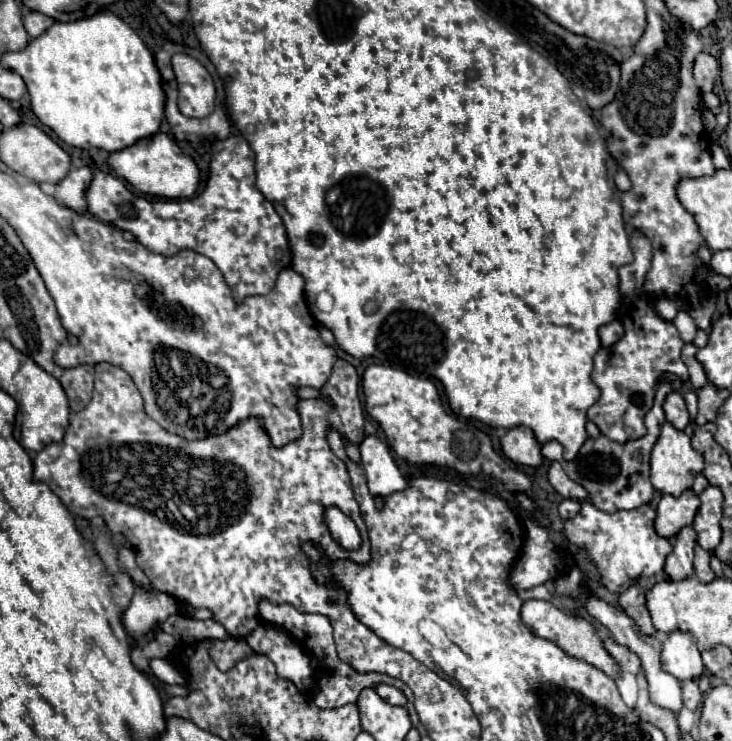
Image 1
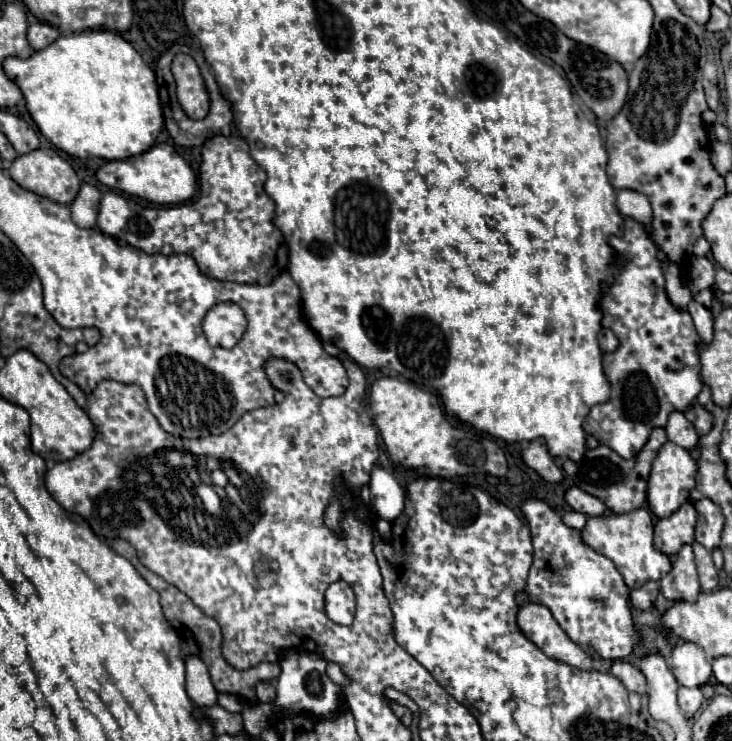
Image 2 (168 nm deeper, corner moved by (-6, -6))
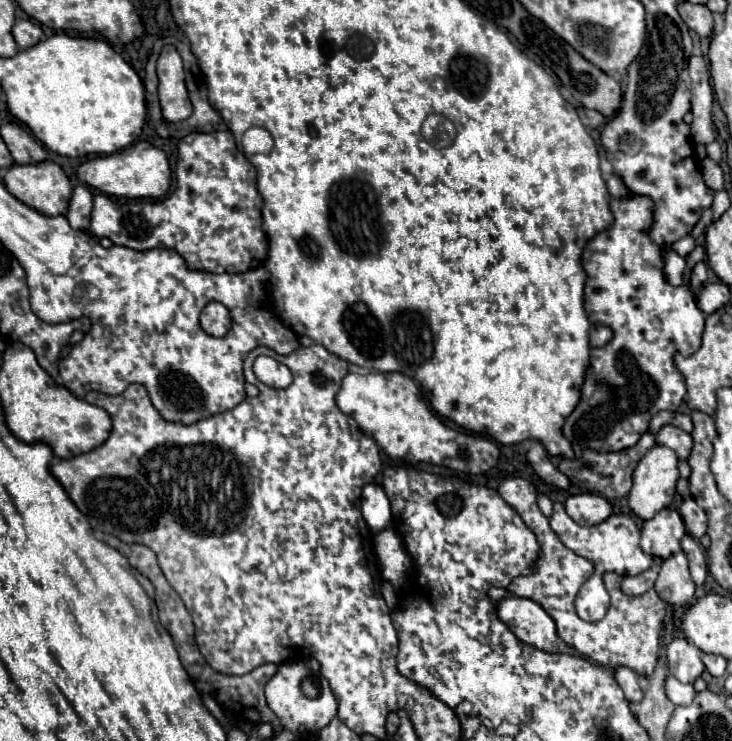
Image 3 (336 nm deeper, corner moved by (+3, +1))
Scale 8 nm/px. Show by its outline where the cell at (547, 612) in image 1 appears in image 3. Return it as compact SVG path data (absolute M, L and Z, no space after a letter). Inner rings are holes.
M509 596L497 604L499 618L515 632L515 636L539 650L557 654L557 626L553 618L533 600Z

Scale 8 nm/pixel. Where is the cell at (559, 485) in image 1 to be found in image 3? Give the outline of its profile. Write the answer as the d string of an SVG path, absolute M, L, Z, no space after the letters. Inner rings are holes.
M575 494L565 500L567 514L579 524L599 524L611 514L611 504L599 494Z

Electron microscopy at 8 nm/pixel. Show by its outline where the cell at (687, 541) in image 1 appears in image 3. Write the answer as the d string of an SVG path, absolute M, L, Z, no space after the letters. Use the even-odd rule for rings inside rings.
M675 552L663 560L655 590L663 602L673 606L687 606L695 600L695 584L689 576L685 552Z

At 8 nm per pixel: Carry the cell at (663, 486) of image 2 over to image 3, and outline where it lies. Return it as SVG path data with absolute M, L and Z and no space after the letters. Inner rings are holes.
M655 444L637 464L637 468L633 470L633 488L629 492L629 506L631 510L643 518L649 520L651 516L655 516L659 510L667 508L673 502L675 496L675 484L679 480L679 470L677 470L677 454L667 448L667 446L659 446Z

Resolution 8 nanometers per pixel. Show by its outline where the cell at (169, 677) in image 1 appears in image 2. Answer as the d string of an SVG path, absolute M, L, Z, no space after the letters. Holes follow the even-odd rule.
M220 693L220 695L218 695L218 703L220 703L226 711L242 711L242 701L240 701L238 695Z

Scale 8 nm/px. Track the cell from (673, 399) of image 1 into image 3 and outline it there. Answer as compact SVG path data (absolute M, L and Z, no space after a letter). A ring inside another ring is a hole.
M665 424L665 426L661 426L661 430L657 432L657 444L663 444L663 446L675 450L675 454L677 454L679 458L687 458L689 452L691 452L693 440L691 440L691 434L683 432L681 428L671 426L671 424Z

